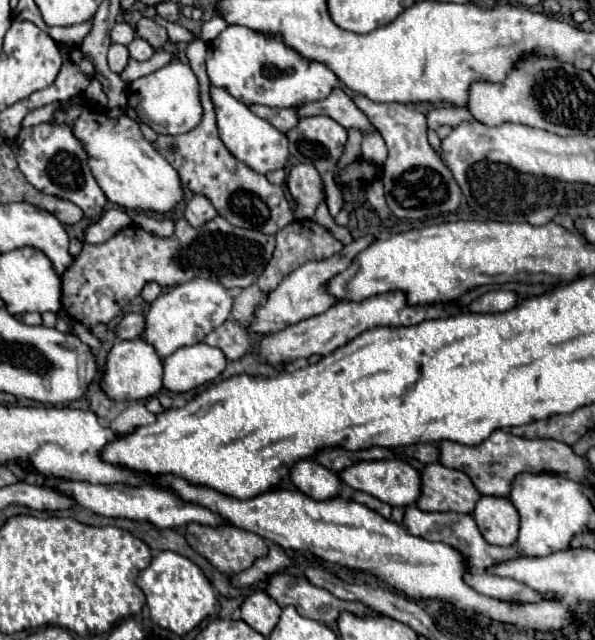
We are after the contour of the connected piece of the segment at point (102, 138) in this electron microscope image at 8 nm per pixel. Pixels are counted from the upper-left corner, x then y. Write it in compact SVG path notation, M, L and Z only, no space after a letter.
M68 107L68 111L60 111L54 123L72 123L76 137L86 143L86 151L90 155L88 165L92 167L94 179L114 205L122 209L140 209L140 211L156 211L170 213L182 199L182 183L176 169L152 147L150 141L142 135L136 121L122 115L112 123L106 111L102 111L102 125L98 121L88 119L84 113L86 107Z

